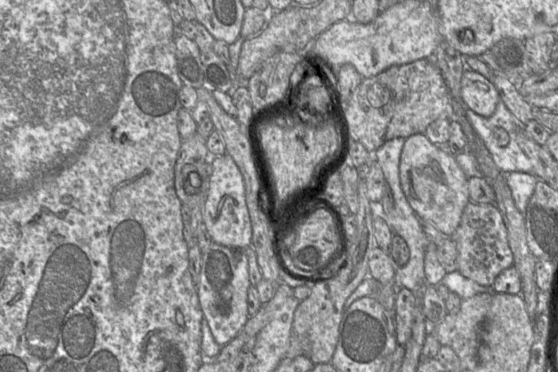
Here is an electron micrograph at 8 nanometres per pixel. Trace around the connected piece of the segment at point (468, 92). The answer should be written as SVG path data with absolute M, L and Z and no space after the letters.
M466 68L461 79L461 98L467 108L489 117L494 113L500 96L488 78Z

